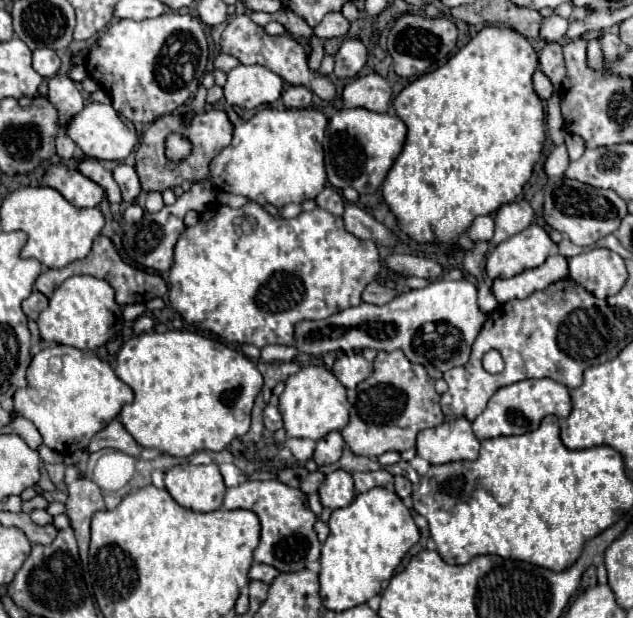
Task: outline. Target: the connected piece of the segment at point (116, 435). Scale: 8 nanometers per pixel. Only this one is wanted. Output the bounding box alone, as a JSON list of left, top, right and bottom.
[87,420,141,456]

